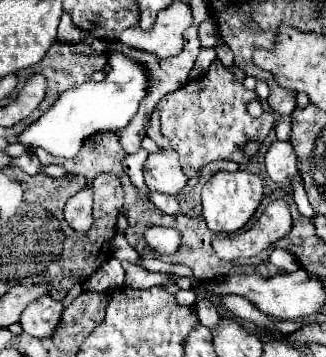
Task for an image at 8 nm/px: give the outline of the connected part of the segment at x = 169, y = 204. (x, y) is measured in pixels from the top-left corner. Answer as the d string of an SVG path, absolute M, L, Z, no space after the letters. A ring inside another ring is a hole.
M151 192L149 194L149 200L165 214L179 214L179 202L175 196L169 196L169 194L161 194L161 192Z

